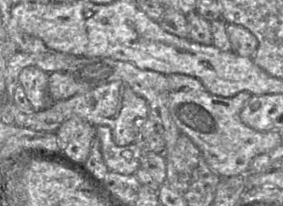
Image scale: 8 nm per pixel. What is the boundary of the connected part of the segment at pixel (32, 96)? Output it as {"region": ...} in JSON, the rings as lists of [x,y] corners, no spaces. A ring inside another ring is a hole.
{"region":[[[35,66],[25,67],[19,74],[19,82],[34,111],[44,110],[54,104],[48,92],[49,73]]]}

